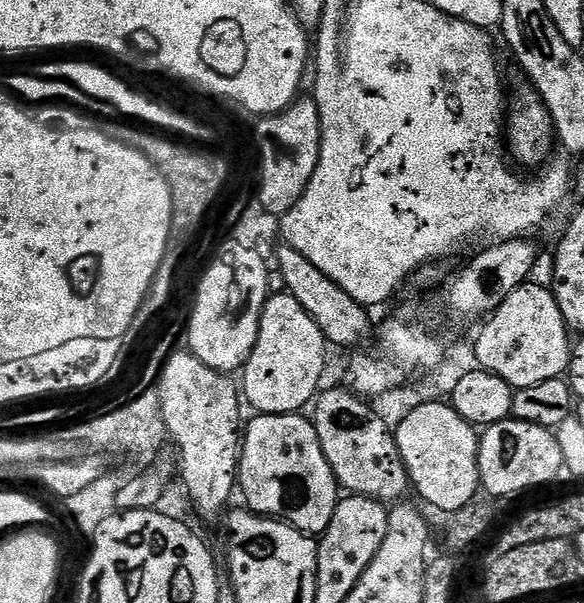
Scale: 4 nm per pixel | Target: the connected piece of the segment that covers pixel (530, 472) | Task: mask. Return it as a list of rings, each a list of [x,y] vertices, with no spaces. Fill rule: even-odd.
[[[511,418],[491,424],[481,433],[478,441],[478,478],[484,492],[490,496],[514,496],[541,484],[550,484],[563,472],[560,442],[549,428]]]

